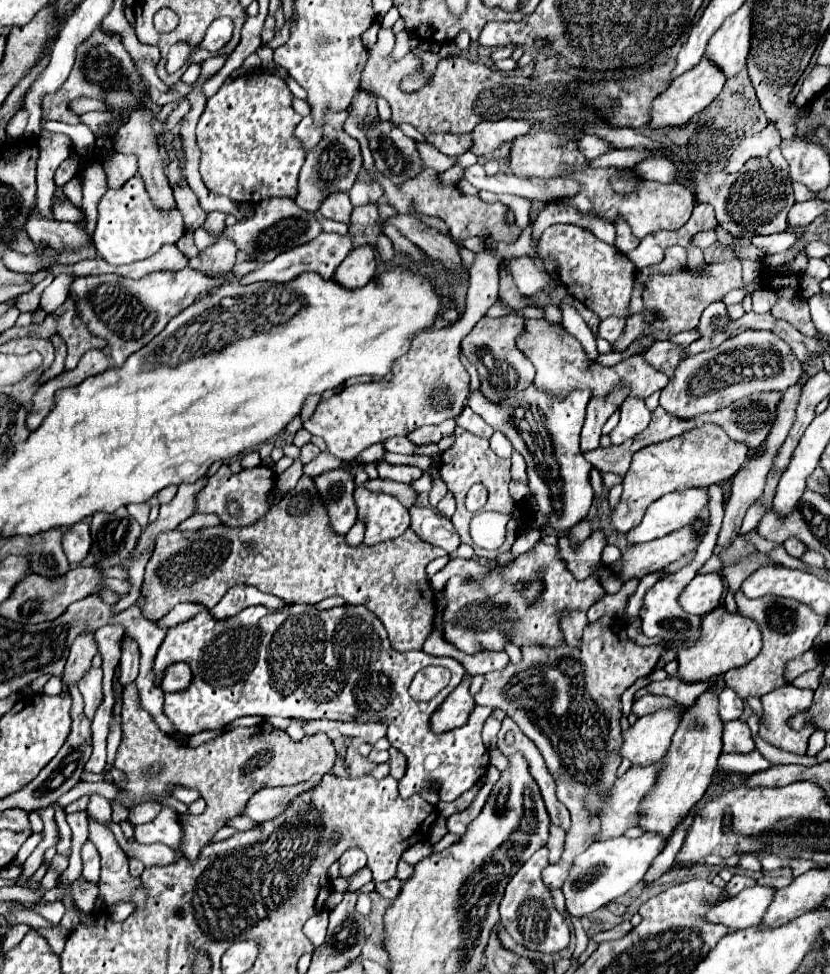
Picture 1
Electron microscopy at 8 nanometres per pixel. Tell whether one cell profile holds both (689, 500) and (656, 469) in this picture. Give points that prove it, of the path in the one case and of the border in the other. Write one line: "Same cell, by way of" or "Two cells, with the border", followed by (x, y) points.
Two cells, with the border (645, 513), (646, 508), (649, 508), (650, 504), (653, 504), (657, 499), (670, 492), (688, 490), (691, 487), (708, 488)

